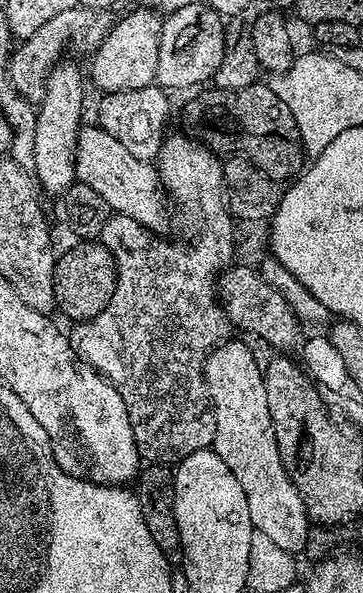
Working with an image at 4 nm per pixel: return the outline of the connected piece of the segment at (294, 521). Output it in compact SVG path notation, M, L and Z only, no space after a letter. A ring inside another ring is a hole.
M225 340L204 359L204 389L216 417L216 435L211 449L230 468L245 493L252 529L267 536L278 548L289 552L303 551L307 544L310 519L296 486L288 478L280 459L270 408L266 408L266 384L261 363L244 342Z

